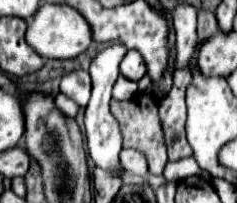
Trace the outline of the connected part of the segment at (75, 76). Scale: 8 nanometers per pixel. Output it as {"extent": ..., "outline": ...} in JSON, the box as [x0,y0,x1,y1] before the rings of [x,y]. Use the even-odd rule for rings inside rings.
{"extent":[61,72,91,106],"outline":[[[71,72],[67,76],[61,78],[61,92],[65,92],[67,96],[71,96],[77,104],[85,106],[89,102],[91,96],[91,78],[89,72]]]}

